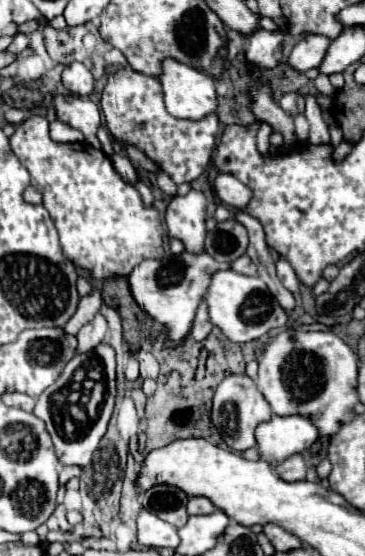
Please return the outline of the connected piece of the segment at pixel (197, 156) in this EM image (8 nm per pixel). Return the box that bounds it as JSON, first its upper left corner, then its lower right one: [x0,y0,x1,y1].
[101,67,219,185]

